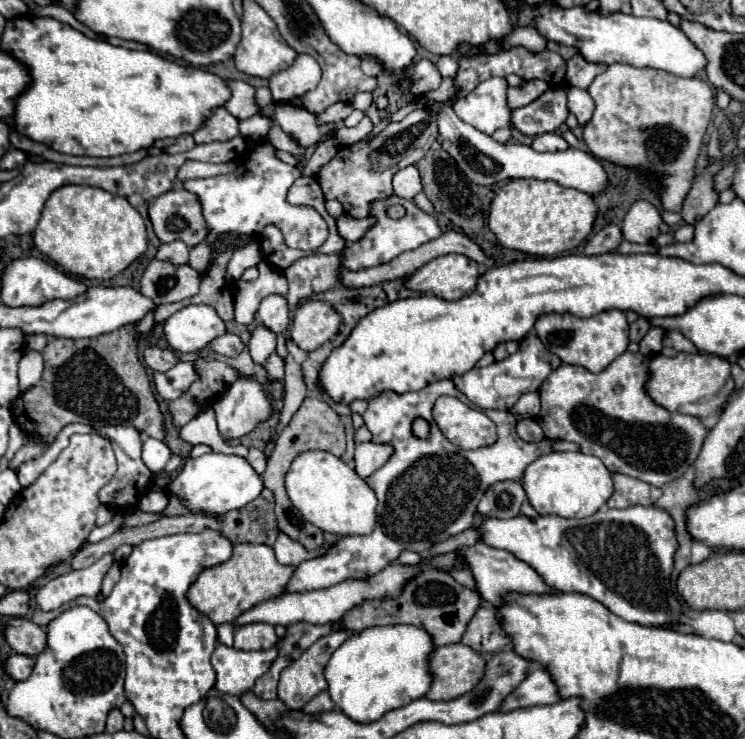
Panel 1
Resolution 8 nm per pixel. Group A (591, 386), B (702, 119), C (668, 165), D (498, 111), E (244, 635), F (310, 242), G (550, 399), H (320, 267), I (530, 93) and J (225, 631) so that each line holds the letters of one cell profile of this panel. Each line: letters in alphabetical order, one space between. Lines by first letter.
A G
B C
D
E
F
H
I
J

